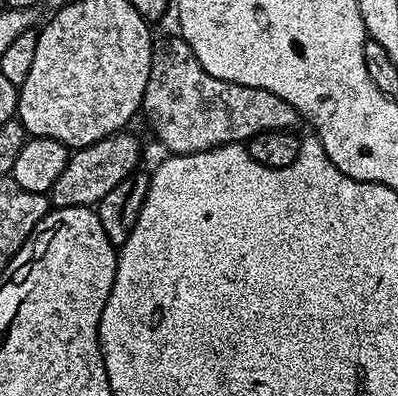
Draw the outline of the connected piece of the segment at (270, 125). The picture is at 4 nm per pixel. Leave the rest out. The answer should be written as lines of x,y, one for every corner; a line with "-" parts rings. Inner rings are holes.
179,36
157,37
153,41
150,80
146,80
142,114
148,117
157,140
168,149
165,151
169,155
247,144
262,132
291,131
292,125
298,122
296,110
282,96
274,96
266,88
250,88
210,76

